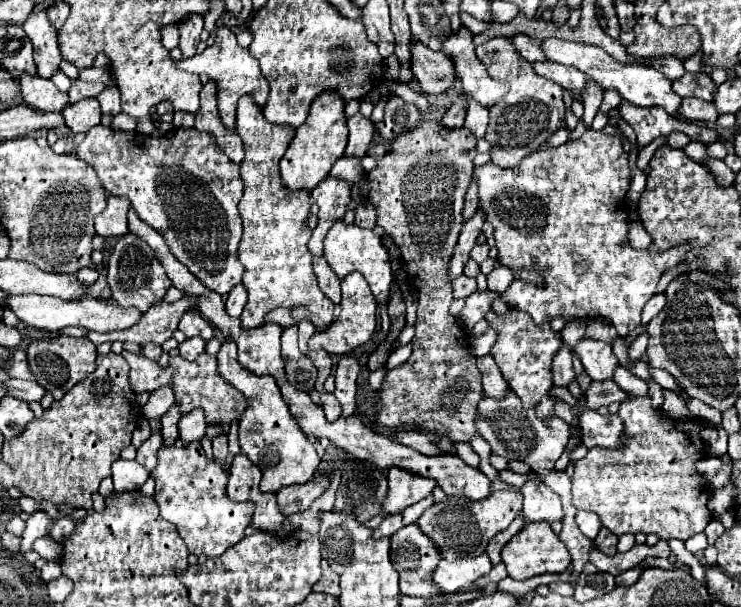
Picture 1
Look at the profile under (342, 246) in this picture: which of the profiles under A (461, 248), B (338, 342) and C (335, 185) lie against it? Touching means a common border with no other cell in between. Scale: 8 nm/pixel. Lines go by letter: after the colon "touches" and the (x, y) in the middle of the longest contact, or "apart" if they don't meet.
A: apart
B: touches (366, 284)
C: touches (327, 234)

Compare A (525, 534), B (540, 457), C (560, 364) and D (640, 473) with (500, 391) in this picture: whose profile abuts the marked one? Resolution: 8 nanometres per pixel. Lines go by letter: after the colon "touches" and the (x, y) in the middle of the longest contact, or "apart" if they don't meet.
A: apart
B: touches (497, 398)
C: apart
D: apart

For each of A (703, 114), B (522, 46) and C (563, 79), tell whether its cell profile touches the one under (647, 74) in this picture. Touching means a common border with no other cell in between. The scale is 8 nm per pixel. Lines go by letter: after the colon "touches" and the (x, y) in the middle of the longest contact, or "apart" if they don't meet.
A: touches (679, 107)
B: touches (543, 52)
C: touches (570, 65)

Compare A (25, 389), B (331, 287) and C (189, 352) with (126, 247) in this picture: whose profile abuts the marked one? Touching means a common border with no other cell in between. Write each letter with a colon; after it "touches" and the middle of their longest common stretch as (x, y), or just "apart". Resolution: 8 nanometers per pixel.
A: apart
B: apart
C: apart

